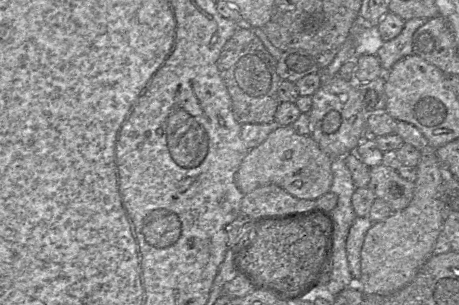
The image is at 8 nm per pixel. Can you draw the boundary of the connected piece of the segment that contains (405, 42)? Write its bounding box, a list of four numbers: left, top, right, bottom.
[376,18,426,72]

